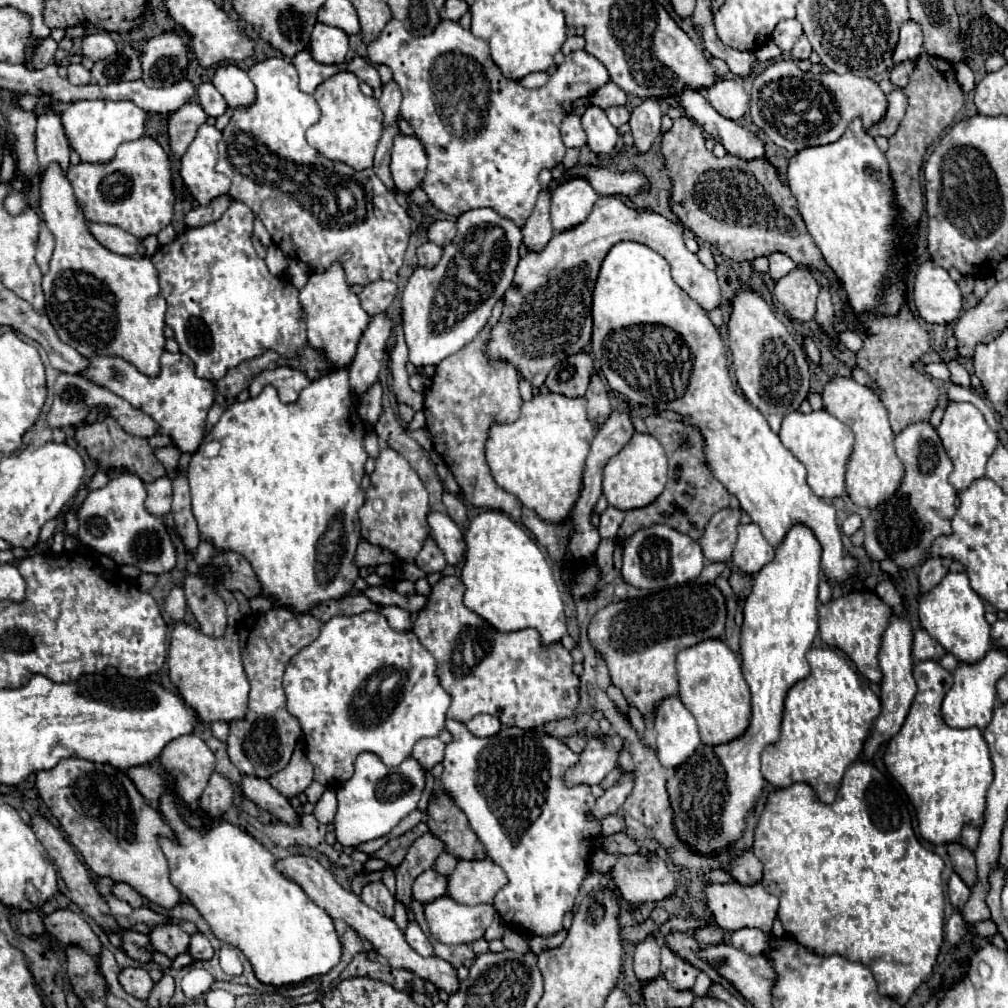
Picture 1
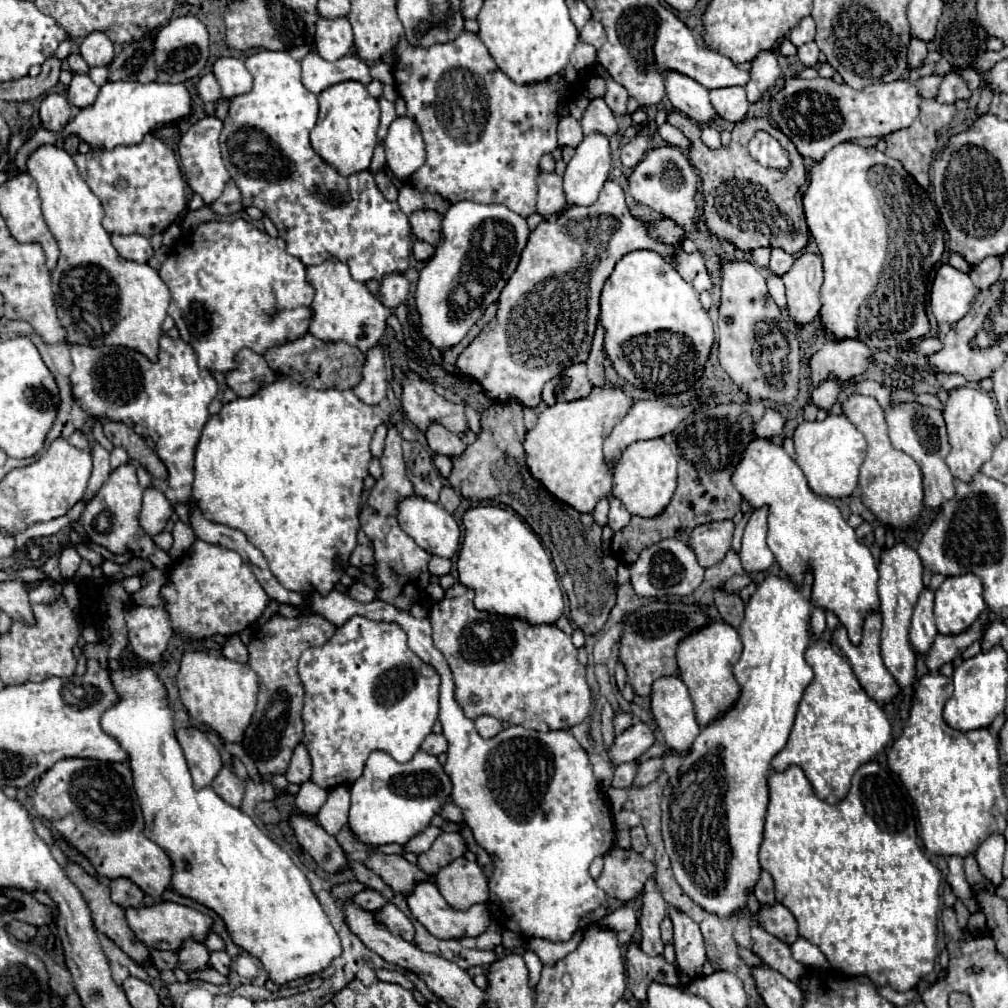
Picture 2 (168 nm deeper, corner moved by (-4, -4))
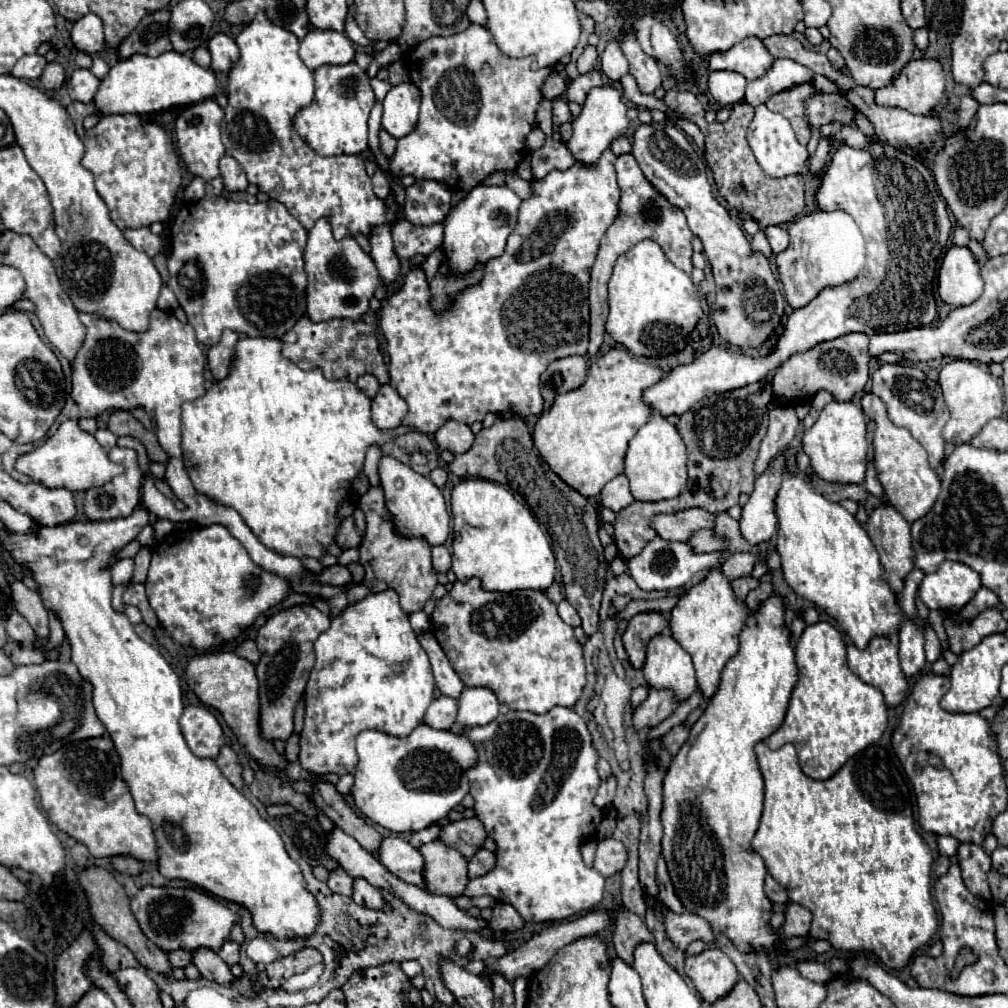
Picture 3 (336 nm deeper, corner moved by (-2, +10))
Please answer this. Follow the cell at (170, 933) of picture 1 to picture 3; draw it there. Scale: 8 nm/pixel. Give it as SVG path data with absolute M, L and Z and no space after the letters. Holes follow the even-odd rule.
M198 947L192 951L192 963L198 967L200 975L210 979L210 981L218 981L222 985L232 983L236 977L230 973L230 967L220 961L218 953L208 949L208 947Z

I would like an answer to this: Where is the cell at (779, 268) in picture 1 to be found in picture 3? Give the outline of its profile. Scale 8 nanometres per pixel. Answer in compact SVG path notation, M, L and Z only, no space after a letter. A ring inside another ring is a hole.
M770 225L770 227L764 229L764 233L766 233L768 241L770 241L770 247L772 247L774 255L782 253L782 251L788 247L788 231L786 231L784 227L780 227L780 225Z

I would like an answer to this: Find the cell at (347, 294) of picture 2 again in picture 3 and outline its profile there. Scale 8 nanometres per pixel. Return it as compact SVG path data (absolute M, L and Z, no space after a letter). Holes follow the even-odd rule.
M320 219L308 233L304 261L306 261L304 269L308 275L306 309L312 321L328 321L328 319L358 321L368 311L368 303L378 287L378 273L372 257L362 251L356 239L346 237L340 243L334 241L328 221Z

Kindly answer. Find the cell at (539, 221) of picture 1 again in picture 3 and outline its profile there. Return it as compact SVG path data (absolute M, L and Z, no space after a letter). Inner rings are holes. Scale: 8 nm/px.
M546 139L546 143L540 149L530 151L530 165L534 173L534 181L540 181L546 177L550 171L566 171L574 165L574 157L568 153L564 141L554 141Z

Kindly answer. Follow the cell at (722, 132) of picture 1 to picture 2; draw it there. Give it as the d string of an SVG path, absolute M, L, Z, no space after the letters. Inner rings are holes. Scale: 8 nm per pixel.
M668 71L664 79L666 79L666 95L678 111L686 113L696 123L714 119L716 111L710 103L706 87L702 87L698 81L678 71Z

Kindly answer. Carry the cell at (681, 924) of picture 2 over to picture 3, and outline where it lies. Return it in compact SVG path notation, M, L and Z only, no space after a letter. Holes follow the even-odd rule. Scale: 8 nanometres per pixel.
M662 857L658 859L656 873L658 873L658 883L660 883L660 903L664 907L668 907L670 911L674 911L674 913L684 913L686 909L684 909L682 901L678 899L678 895L674 891L674 885L672 885L670 875L668 875L668 869L666 869L666 861Z

